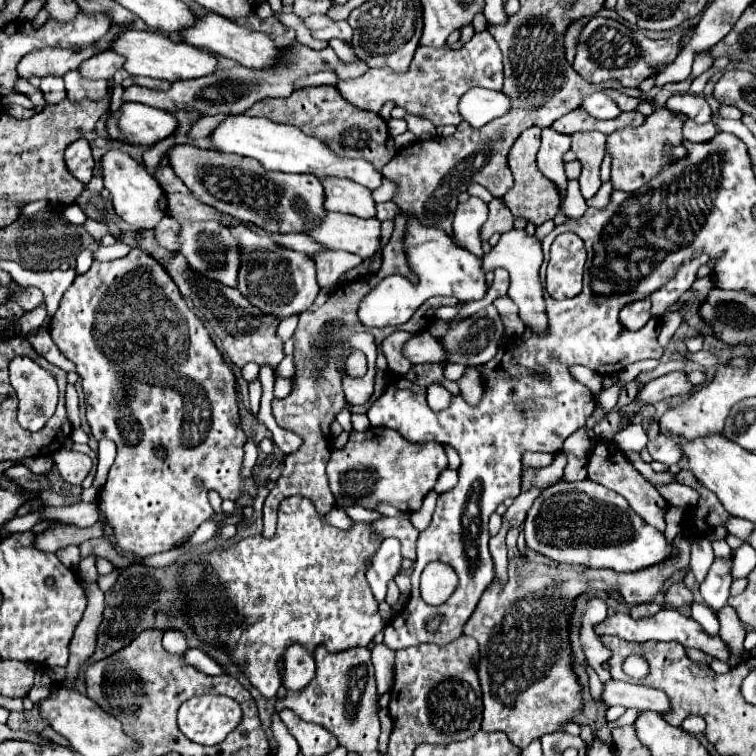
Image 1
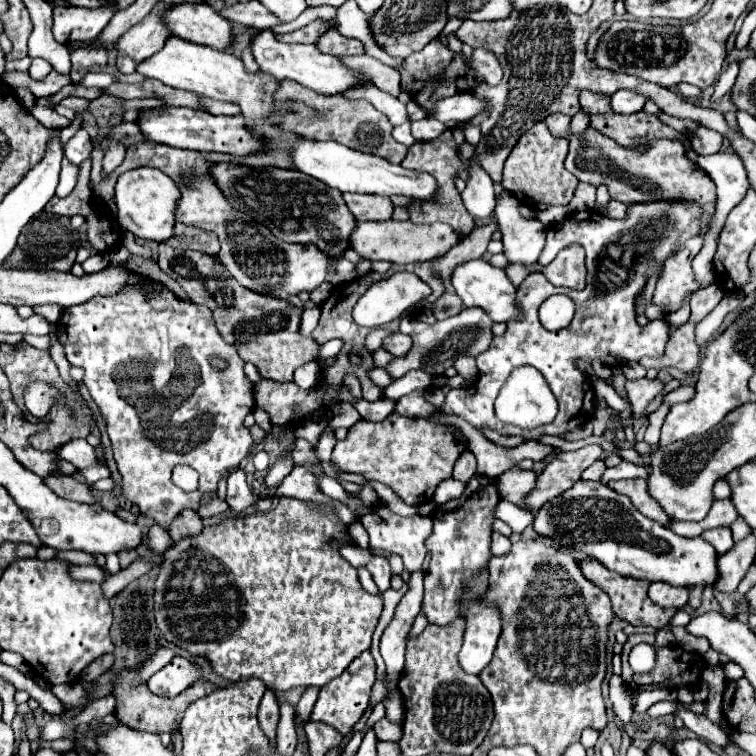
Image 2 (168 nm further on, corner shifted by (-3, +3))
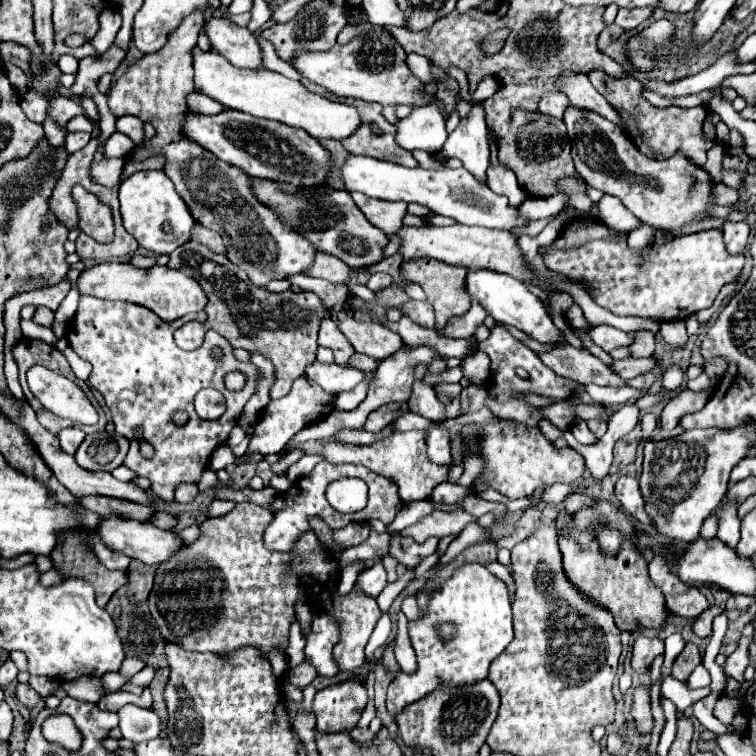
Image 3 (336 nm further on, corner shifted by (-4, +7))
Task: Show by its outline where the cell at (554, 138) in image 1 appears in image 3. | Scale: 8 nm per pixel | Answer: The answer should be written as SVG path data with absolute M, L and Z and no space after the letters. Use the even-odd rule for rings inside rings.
M546 92L538 102L538 110L542 114L556 116L556 118L562 118L566 106L568 106L568 98L562 92Z

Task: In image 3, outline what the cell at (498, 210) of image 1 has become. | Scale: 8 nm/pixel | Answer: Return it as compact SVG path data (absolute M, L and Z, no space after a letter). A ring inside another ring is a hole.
M420 258L420 260L406 260L400 266L400 272L406 280L416 282L422 286L422 290L426 292L428 302L434 306L436 310L436 326L434 330L440 332L440 328L444 328L444 324L448 324L448 320L452 316L462 316L464 312L468 312L470 308L470 296L464 288L464 280L466 280L466 270L458 268L458 266L448 266L440 260L434 258Z

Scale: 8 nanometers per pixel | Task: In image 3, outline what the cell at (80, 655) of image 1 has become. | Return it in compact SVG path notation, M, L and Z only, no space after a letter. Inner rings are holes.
M126 658L126 660L122 662L120 674L124 674L124 676L134 676L134 674L136 674L136 672L140 672L144 666L146 666L146 664L144 664L144 662L140 662L138 658Z

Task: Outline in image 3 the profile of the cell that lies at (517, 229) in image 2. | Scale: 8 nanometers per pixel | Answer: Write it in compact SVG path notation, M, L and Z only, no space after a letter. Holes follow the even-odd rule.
M500 162L490 164L488 172L486 172L486 184L494 192L508 196L512 206L520 206L526 200L524 190L520 188L520 184L516 180L516 174L506 164L500 164Z

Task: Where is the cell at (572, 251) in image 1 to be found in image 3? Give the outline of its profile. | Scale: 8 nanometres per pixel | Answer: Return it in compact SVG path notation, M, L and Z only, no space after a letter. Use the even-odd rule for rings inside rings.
M702 230L690 236L680 236L680 238L672 238L670 242L662 244L662 246L648 246L644 248L644 252L636 252L628 246L628 234L618 232L616 236L612 236L612 240L592 240L590 244L584 244L580 248L552 248L546 246L546 254L544 254L544 264L546 268L554 270L554 272L562 272L570 278L584 278L588 280L596 292L594 292L594 302L608 308L612 314L618 316L642 316L642 318L654 318L660 322L666 320L674 320L674 316L682 316L688 318L698 310L710 308L716 294L720 292L720 288L724 284L736 282L742 266L744 266L744 256L742 254L728 254L724 248L724 238L722 238L722 230Z

